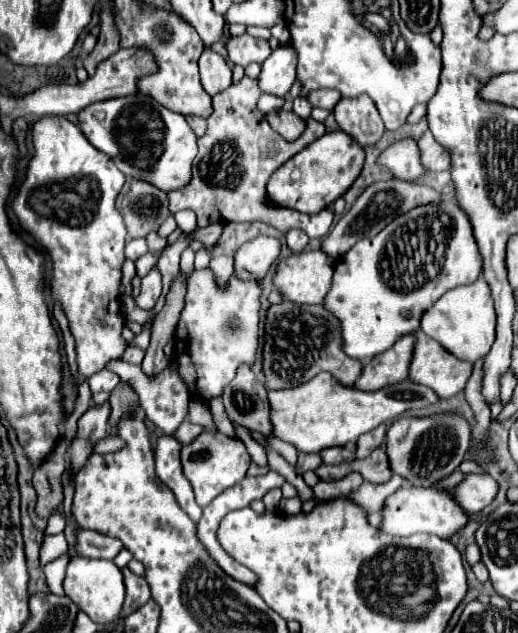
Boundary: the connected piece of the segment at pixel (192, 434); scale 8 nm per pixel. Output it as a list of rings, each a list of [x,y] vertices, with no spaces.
[[[184,421],[176,433],[172,433],[172,437],[180,443],[180,445],[188,445],[192,443],[198,435],[202,433],[202,427],[200,425],[192,425],[190,421]]]

